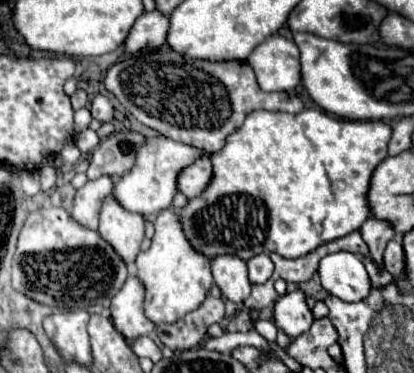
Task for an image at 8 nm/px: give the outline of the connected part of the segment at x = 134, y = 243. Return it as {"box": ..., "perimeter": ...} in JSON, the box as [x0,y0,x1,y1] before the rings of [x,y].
{"box":[99,196,143,268],"perimeter":[[[113,196],[105,198],[99,222],[101,238],[113,246],[121,260],[133,268],[143,240],[143,216],[125,210]]]}

